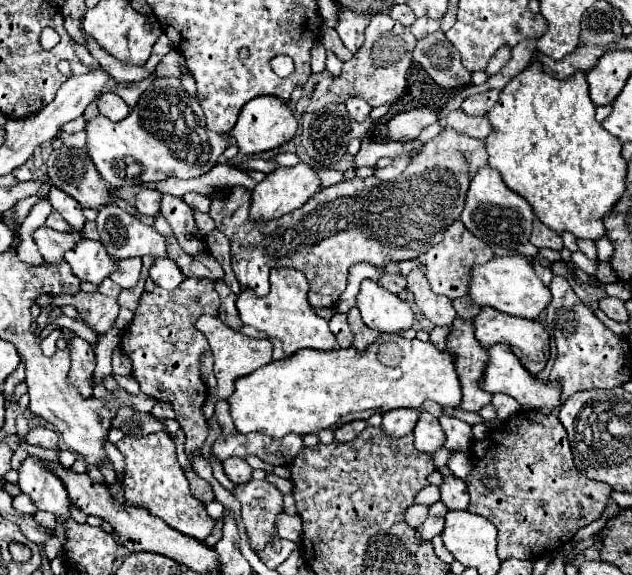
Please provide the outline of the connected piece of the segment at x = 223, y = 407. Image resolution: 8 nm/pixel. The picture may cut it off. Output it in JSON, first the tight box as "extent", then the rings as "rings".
{"extent":[215,400,237,436],"rings":[[[221,400],[215,404],[215,415],[221,424],[223,436],[237,433],[229,409],[230,407],[226,400]]]}

